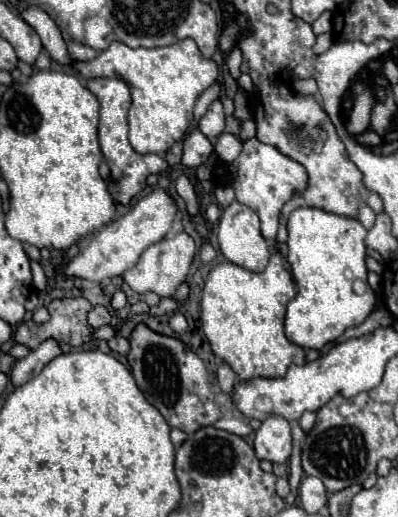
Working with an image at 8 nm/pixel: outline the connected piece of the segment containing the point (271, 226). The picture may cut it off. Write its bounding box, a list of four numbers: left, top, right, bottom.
[235,139,307,241]

